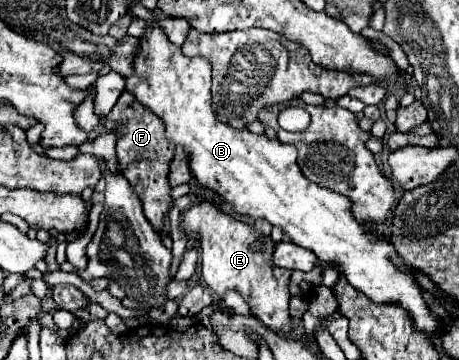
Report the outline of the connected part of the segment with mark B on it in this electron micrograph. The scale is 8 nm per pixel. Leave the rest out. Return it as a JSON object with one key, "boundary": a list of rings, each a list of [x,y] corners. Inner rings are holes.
{"boundary":[[[152,27],[146,31],[140,53],[134,59],[134,73],[126,77],[126,89],[164,121],[166,137],[170,143],[184,147],[188,165],[200,185],[216,191],[240,215],[270,221],[296,245],[314,251],[320,261],[330,263],[334,269],[340,267],[348,283],[372,301],[402,305],[410,311],[416,329],[442,331],[442,323],[428,311],[414,275],[396,269],[396,263],[404,261],[394,247],[382,237],[364,231],[352,217],[350,201],[344,195],[308,181],[296,165],[294,147],[266,135],[254,135],[248,129],[232,129],[216,119],[210,107],[210,71],[208,59],[184,57],[162,29]]]}

